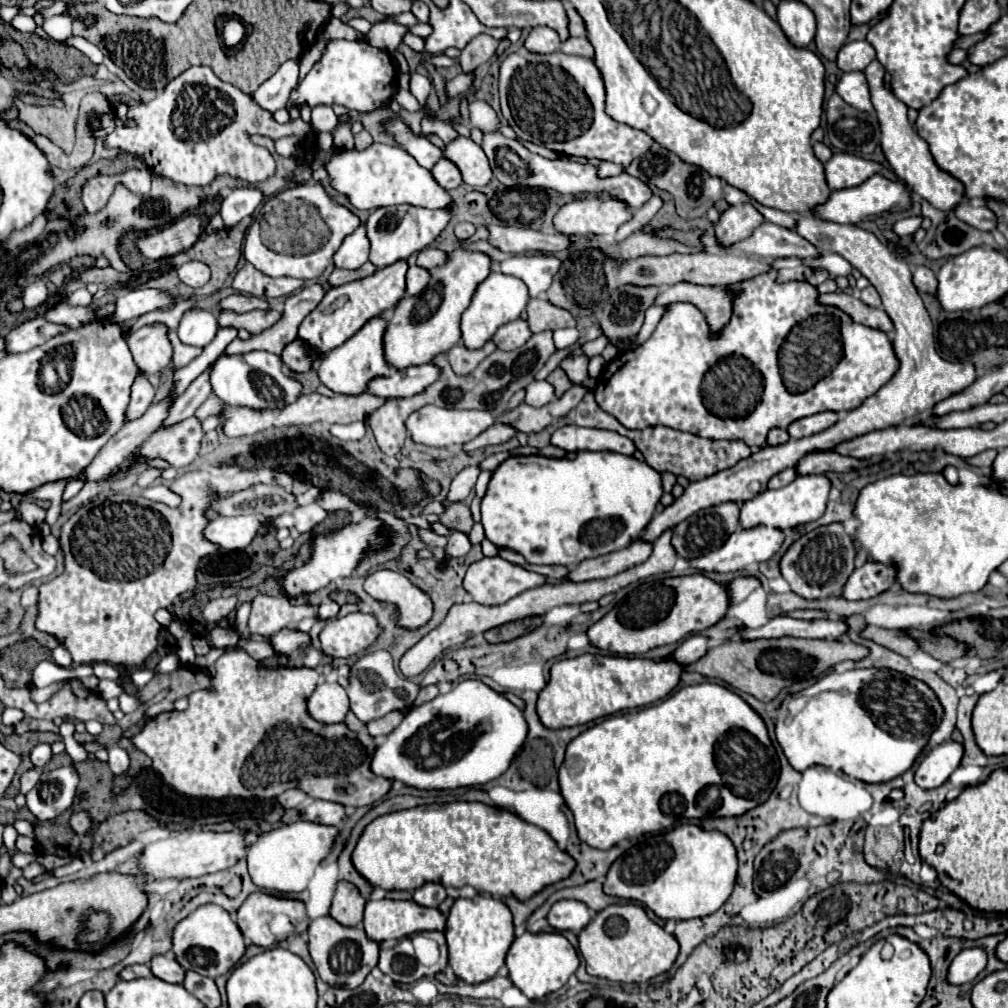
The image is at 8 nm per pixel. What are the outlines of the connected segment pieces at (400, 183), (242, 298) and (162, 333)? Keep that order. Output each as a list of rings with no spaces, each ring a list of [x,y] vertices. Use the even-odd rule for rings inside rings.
[[[372,143],[364,151],[356,149],[340,149],[330,155],[330,159],[324,163],[324,169],[328,171],[330,185],[344,195],[352,207],[356,209],[378,209],[388,205],[420,205],[426,209],[442,209],[446,207],[452,197],[432,179],[432,173],[416,163],[412,155],[408,155],[404,149],[384,143]]]
[[[230,295],[226,297],[218,309],[232,309],[236,313],[246,313],[246,311],[254,311],[254,309],[262,309],[268,311],[270,305],[266,299],[258,299],[258,297],[246,297],[246,295]]]
[[[160,321],[136,329],[128,337],[128,345],[134,355],[134,363],[146,375],[168,367],[172,361],[174,349],[168,339],[168,327]]]

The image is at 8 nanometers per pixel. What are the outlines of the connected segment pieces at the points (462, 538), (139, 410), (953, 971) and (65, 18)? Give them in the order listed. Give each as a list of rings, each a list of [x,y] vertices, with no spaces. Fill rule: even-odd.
[[[452,531],[452,535],[448,537],[448,545],[446,545],[446,553],[450,557],[460,557],[460,555],[466,555],[470,551],[472,543],[470,543],[470,537],[464,535],[462,531]]]
[[[136,377],[132,385],[132,399],[126,409],[126,421],[140,419],[140,415],[144,415],[144,411],[150,407],[152,399],[154,399],[154,387],[148,383],[146,377]]]
[[[982,947],[962,949],[954,957],[954,961],[948,969],[948,981],[954,985],[962,985],[962,983],[972,981],[980,971],[984,971],[986,961],[988,961],[988,955],[986,955],[986,949],[982,949]]]
[[[62,13],[60,17],[50,17],[46,23],[44,23],[44,29],[46,33],[56,39],[56,41],[64,41],[72,35],[72,15],[68,13]]]

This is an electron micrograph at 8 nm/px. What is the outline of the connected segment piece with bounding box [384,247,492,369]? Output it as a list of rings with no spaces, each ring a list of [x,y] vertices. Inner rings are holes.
[[[454,249],[448,253],[444,265],[428,271],[428,287],[418,297],[402,297],[396,305],[384,335],[384,353],[392,367],[404,369],[410,365],[424,365],[434,355],[444,355],[462,339],[460,317],[470,305],[476,287],[492,273],[492,259],[482,251]]]

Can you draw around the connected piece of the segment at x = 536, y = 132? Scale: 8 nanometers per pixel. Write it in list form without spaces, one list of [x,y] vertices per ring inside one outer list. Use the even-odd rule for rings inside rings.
[[[520,49],[510,53],[500,67],[500,103],[502,103],[502,115],[506,117],[508,125],[516,131],[520,139],[536,145],[544,145],[556,151],[558,155],[612,161],[622,167],[628,167],[632,159],[640,157],[654,143],[644,131],[618,123],[604,113],[604,83],[594,61],[584,57],[572,57],[562,51],[538,55]]]

